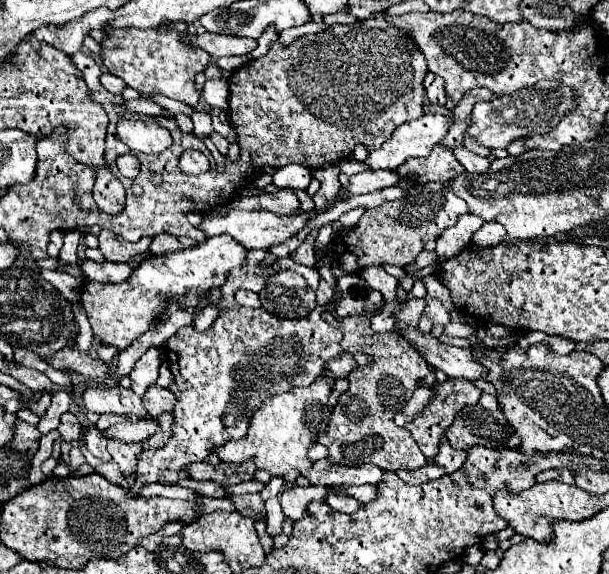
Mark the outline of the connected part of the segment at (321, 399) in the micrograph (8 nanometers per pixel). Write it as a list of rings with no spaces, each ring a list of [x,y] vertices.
[[[322,375],[316,379],[316,383],[308,387],[294,387],[284,395],[274,395],[266,399],[266,403],[254,413],[246,439],[214,447],[214,453],[220,457],[220,461],[232,465],[240,465],[248,459],[254,459],[256,469],[264,469],[272,477],[284,477],[292,469],[306,473],[312,467],[306,453],[316,443],[320,429],[328,425],[330,411],[326,405],[332,385],[334,379]]]

